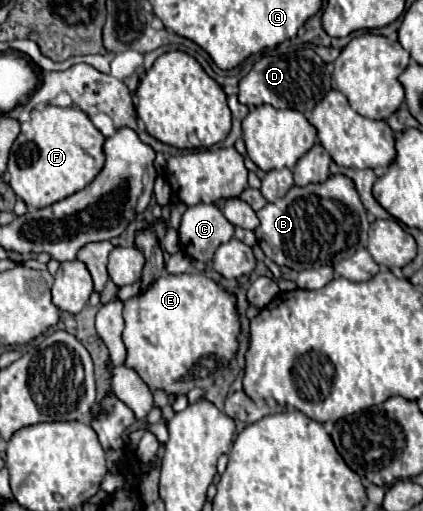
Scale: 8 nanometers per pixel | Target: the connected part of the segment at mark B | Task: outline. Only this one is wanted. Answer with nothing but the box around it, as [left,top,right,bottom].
[254,176,368,272]

